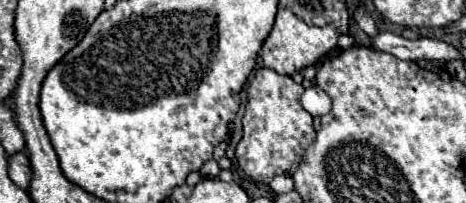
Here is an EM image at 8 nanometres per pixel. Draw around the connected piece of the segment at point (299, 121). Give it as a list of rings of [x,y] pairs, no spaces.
[[[259,68],[249,86],[249,102],[243,116],[243,138],[235,148],[235,160],[255,182],[269,184],[279,174],[293,174],[303,162],[305,150],[315,140],[313,116],[301,106],[303,86],[291,76],[279,76],[269,68]]]

